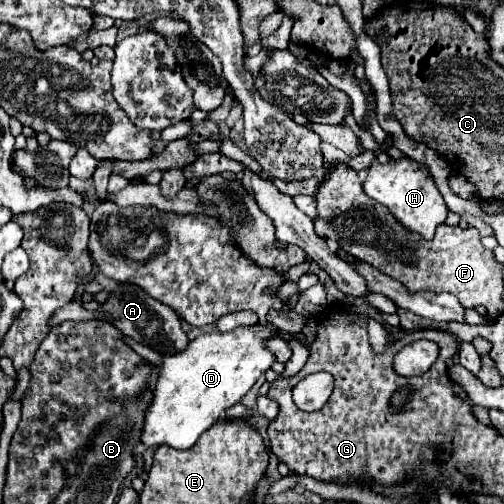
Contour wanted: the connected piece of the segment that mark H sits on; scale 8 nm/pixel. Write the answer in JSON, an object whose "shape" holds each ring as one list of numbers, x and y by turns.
{"shape":[[408,157,398,159,398,161,388,161,388,163,372,163,368,169,368,177,364,181,364,191,378,203,390,209,390,213,410,231,420,233,424,239,432,239,434,231,438,225,444,223,448,215,448,207,434,185,430,171,424,163,412,161]]}

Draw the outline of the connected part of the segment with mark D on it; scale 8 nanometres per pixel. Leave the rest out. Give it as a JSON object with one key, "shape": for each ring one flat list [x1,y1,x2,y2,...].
{"shape":[[242,325,236,327,234,331,228,333,212,333,212,335,200,335,194,341,188,343,188,347,176,355,170,357,162,357,162,354,150,349,146,345,136,342,128,336,122,339,140,356,156,363,158,367,158,383,154,387,154,397,152,397,152,405,146,413,146,425,144,425,144,433,142,433,142,443,146,447,160,447,160,445,170,445,174,449,190,449,198,437,210,429,218,419,224,417,226,409,232,407,234,403,238,403,248,391,250,387,258,381,258,377,262,373,266,373,270,369,270,365,276,361,274,353,266,347,266,341,272,337,278,337,280,329,274,325]]}

